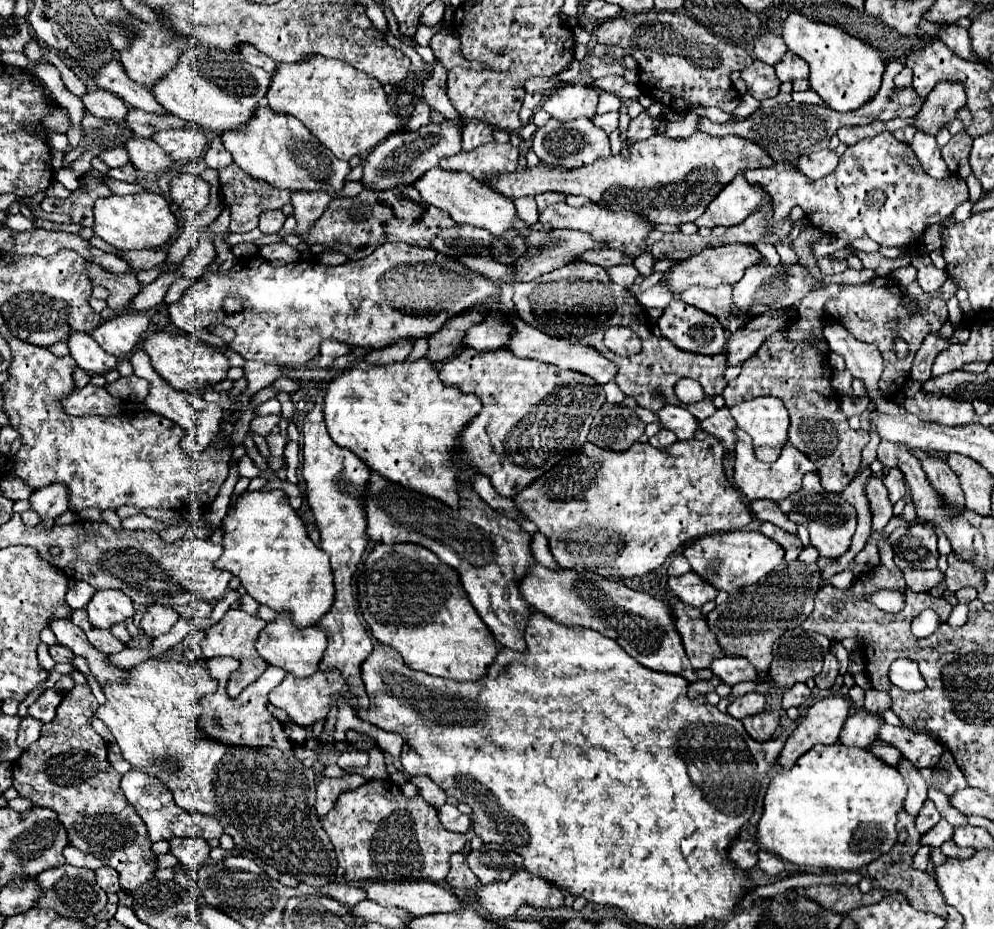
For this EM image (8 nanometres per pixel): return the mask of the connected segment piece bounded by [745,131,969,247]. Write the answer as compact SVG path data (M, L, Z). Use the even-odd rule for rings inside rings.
M889 131L849 145L839 157L837 169L813 183L789 163L775 163L765 169L745 169L745 179L751 185L759 183L769 193L775 215L785 217L795 205L801 205L807 221L819 231L837 235L845 241L869 237L881 247L919 245L927 217L941 215L941 219L947 219L969 199L963 179L949 177L937 181L925 175L911 147L899 143Z

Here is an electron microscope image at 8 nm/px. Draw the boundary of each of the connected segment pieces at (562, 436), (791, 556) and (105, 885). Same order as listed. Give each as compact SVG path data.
M463 349L459 357L443 363L439 377L445 385L453 385L461 393L473 393L483 401L483 411L469 423L469 427L465 427L461 435L461 455L463 461L471 463L491 479L491 485L501 497L515 497L521 489L529 487L535 479L561 463L567 455L579 451L587 441L593 417L605 403L605 391L599 383L593 383L593 379L535 359L519 359L507 349L487 355L473 349Z
M763 523L761 533L785 549L785 561L795 561L799 557L799 553L803 551L803 545L797 535L789 535L787 531L781 531L779 527L775 527L771 523Z
M101 867L95 871L97 875L97 883L99 887L105 891L105 893L119 893L121 887L119 887L119 875L115 869L111 867Z

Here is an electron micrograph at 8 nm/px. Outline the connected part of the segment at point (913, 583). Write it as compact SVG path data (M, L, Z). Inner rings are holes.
M909 569L909 571L903 571L903 575L907 581L907 589L911 591L931 591L935 585L939 585L945 579L943 571L939 569L933 569L933 571Z

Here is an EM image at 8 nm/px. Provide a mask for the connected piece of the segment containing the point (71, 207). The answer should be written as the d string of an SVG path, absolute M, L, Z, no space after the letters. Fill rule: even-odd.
M83 175L79 179L79 187L75 191L71 191L71 195L67 199L49 195L41 201L41 207L47 213L65 213L65 215L69 215L73 223L91 227L93 225L93 203L99 197L109 197L109 195L111 195L111 189L103 181L103 177Z

